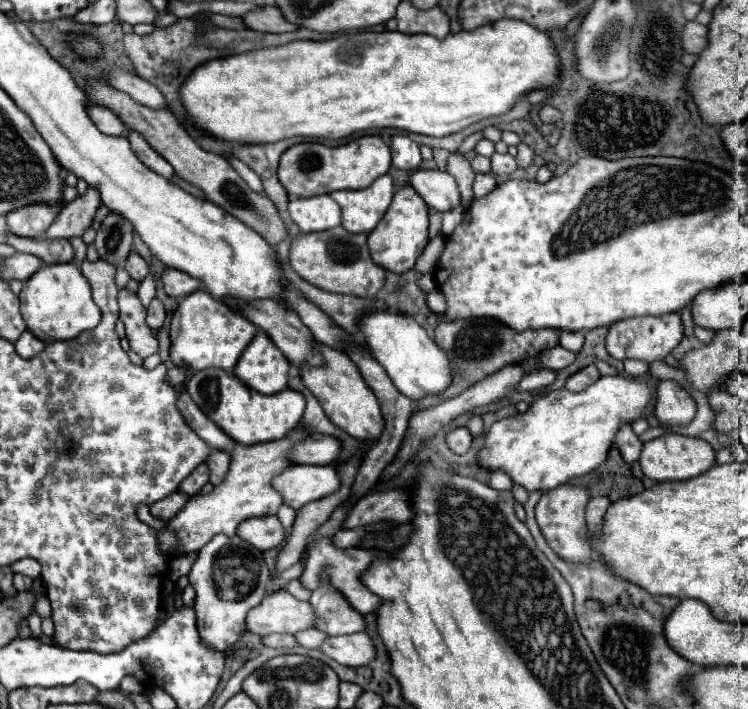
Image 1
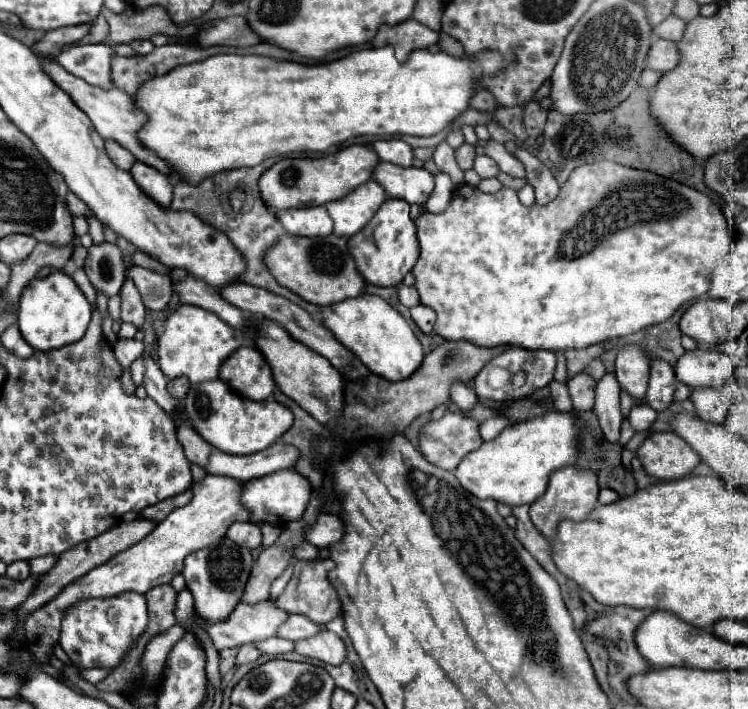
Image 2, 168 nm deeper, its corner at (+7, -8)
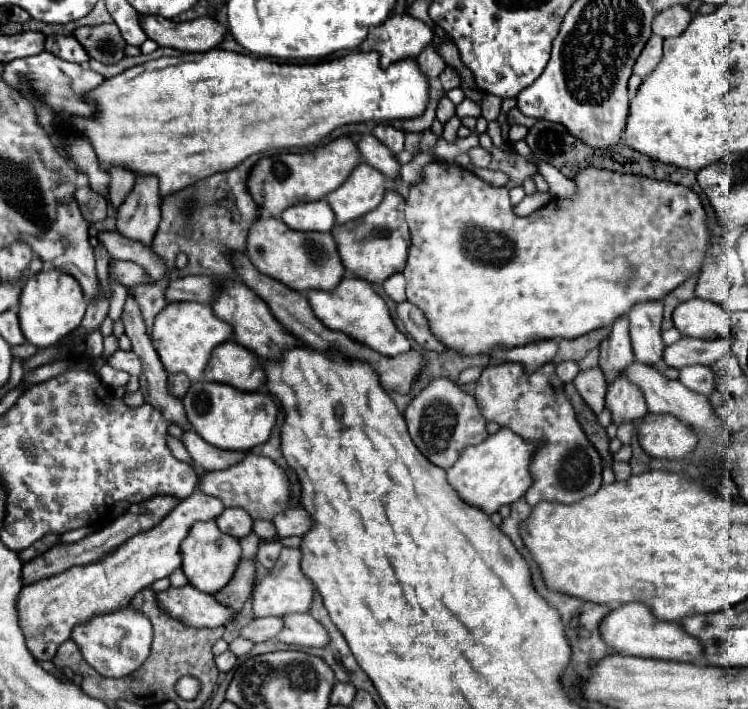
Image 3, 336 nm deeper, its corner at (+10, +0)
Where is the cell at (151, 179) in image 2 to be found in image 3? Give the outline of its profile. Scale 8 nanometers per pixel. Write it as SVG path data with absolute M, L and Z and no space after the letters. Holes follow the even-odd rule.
M138 175L134 189L118 209L118 231L130 239L150 245L160 223L160 203L162 197L158 189L158 177Z

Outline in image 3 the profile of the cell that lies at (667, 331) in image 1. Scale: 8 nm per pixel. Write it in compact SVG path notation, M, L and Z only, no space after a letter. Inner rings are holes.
M618 377L606 391L606 407L612 411L612 421L620 425L622 421L636 421L642 419L648 409L644 395L640 389L628 379L628 377Z

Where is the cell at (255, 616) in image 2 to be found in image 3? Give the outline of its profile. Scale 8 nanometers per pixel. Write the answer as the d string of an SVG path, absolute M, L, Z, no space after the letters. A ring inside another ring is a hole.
M194 585L170 587L158 593L158 603L174 619L182 621L188 627L226 627L238 619L238 611L216 601L212 595L198 591Z

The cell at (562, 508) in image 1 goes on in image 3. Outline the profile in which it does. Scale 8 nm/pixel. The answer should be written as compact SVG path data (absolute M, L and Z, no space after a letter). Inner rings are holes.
M488 365L480 379L476 381L476 403L480 407L480 413L484 415L484 419L498 423L500 427L508 427L514 433L518 433L520 437L528 439L528 441L540 441L538 453L534 453L534 461L532 461L532 475L534 475L534 483L532 487L526 491L526 501L534 507L540 501L582 501L586 495L594 495L598 491L598 487L602 485L602 459L596 453L596 449L590 445L590 441L586 441L586 435L582 433L576 417L574 417L574 409L564 393L564 383L556 377L554 373L554 365L544 365L542 369L538 369L538 373L524 373L524 369L520 365Z

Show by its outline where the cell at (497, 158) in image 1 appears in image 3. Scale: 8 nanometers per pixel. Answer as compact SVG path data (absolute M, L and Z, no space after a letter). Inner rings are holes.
M482 147L470 149L468 155L470 155L470 161L472 161L474 167L488 167L488 163L490 163L490 153L486 149L482 149Z

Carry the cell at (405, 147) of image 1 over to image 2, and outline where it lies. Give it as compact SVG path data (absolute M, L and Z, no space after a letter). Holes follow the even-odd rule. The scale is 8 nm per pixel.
M389 139L389 141L375 141L373 143L375 153L379 155L379 159L401 165L401 167L409 167L413 161L413 151L409 145L405 145L405 141L401 139Z

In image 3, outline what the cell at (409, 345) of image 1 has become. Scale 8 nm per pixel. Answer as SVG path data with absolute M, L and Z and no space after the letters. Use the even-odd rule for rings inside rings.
M344 277L334 291L308 291L308 301L316 317L328 329L342 331L344 335L350 335L354 341L370 347L372 351L380 355L396 357L396 355L410 351L410 341L394 325L394 319L384 299L370 287L370 283L358 277Z

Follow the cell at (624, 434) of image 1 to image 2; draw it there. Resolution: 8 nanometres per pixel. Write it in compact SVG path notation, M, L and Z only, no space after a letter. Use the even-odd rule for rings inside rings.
M607 373L595 389L595 407L593 411L599 417L599 425L607 441L617 443L621 429L621 411L619 411L619 393L621 387L615 379L615 373Z

